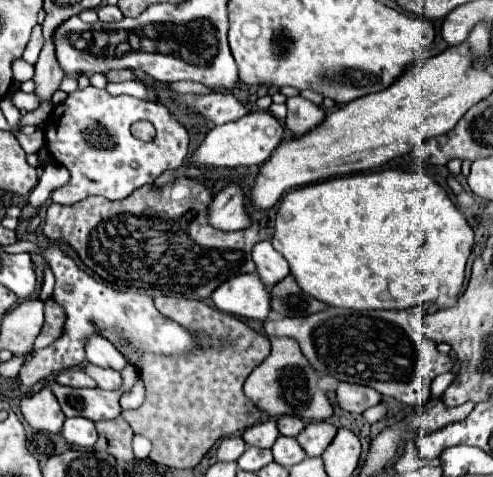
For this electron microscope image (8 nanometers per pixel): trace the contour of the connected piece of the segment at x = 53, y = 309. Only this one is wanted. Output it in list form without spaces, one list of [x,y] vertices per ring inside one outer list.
[[[49,297],[45,301],[45,325],[43,325],[41,333],[37,335],[31,351],[49,347],[53,341],[57,341],[63,335],[63,329],[65,329],[65,311],[59,303],[53,303]]]

